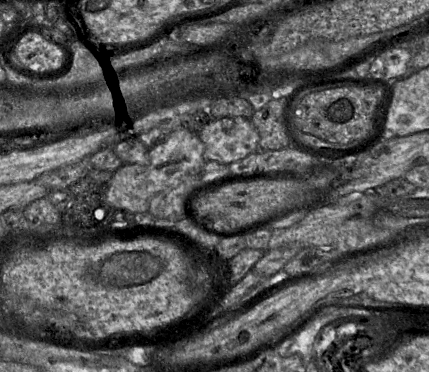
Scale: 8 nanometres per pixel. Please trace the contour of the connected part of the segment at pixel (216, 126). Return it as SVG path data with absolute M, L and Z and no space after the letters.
M224 117L206 124L198 133L205 145L205 160L229 165L261 150L260 135L250 118Z

